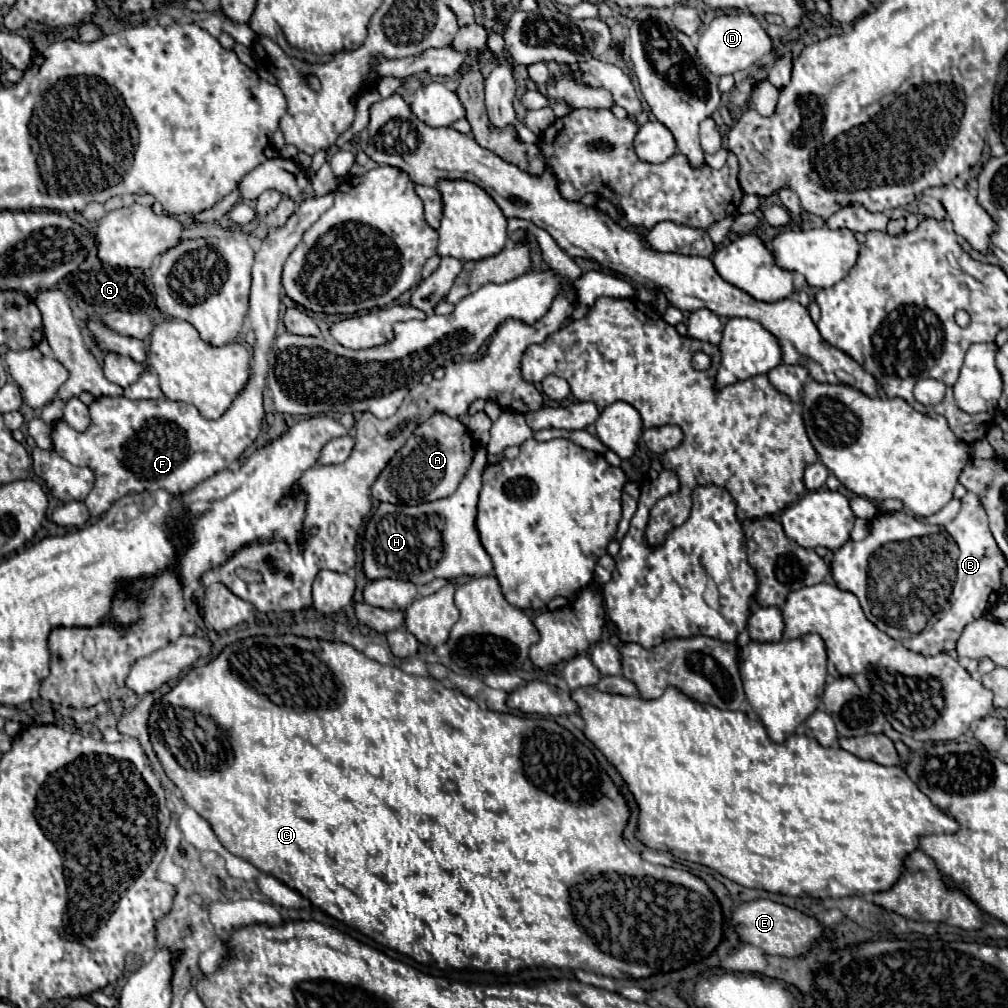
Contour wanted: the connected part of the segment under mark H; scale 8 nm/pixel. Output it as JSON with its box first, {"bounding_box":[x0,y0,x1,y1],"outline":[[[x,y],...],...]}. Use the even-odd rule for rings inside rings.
{"bounding_box":[363,447,493,585],"outline":[[[479,447],[473,463],[451,497],[425,503],[425,507],[403,507],[381,503],[371,517],[363,537],[363,571],[367,579],[409,579],[427,585],[435,577],[457,579],[461,575],[491,575],[493,563],[483,549],[475,529],[475,505],[481,489],[481,473],[487,465],[487,451]]]}

